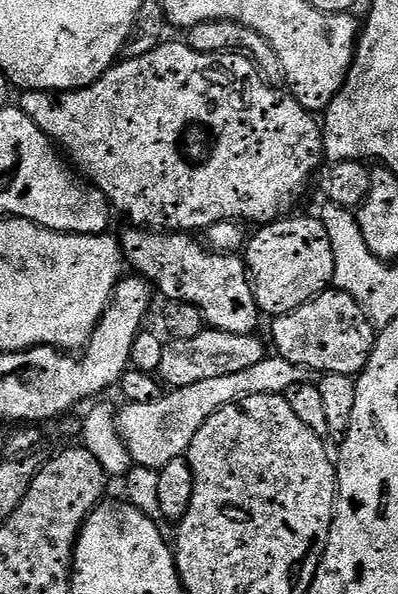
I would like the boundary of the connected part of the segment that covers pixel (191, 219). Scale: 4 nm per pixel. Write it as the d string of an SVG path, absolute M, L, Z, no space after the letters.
M162 42L158 48L151 50L151 54L143 54L139 58L125 58L120 62L113 65L112 68L108 68L101 77L99 77L95 83L87 85L85 88L74 88L72 92L34 92L32 90L25 90L20 93L21 101L19 101L19 107L23 114L27 114L27 118L31 118L31 122L35 122L35 126L39 126L39 130L43 130L43 134L47 134L49 139L54 144L60 146L63 149L64 155L68 157L70 161L75 165L76 171L80 173L82 177L88 183L92 184L94 188L109 199L110 205L114 209L117 208L123 215L129 219L128 223L135 228L143 228L146 230L152 230L154 232L171 232L174 234L197 234L197 231L208 230L212 224L218 224L219 222L227 222L232 220L234 222L246 222L250 220L253 226L264 226L266 224L273 223L274 220L280 220L292 213L293 208L301 199L305 196L305 191L309 188L309 183L313 180L313 175L317 172L317 167L323 164L323 157L327 149L327 141L323 135L322 125L319 123L318 117L314 113L307 111L303 106L299 106L299 102L293 96L289 95L288 91L282 90L280 87L274 86L265 79L260 67L253 63L253 59L248 54L240 50L226 50L224 52L200 52L195 50L187 42L181 42L181 44L169 44L170 42Z

